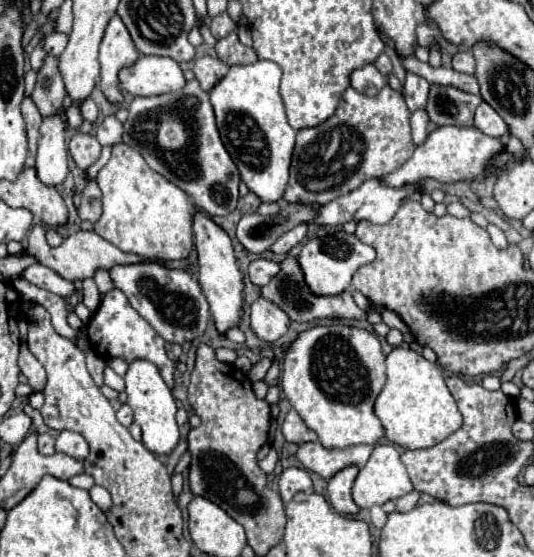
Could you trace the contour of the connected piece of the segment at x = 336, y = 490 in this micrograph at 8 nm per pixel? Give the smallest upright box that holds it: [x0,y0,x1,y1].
[329,467,359,515]

